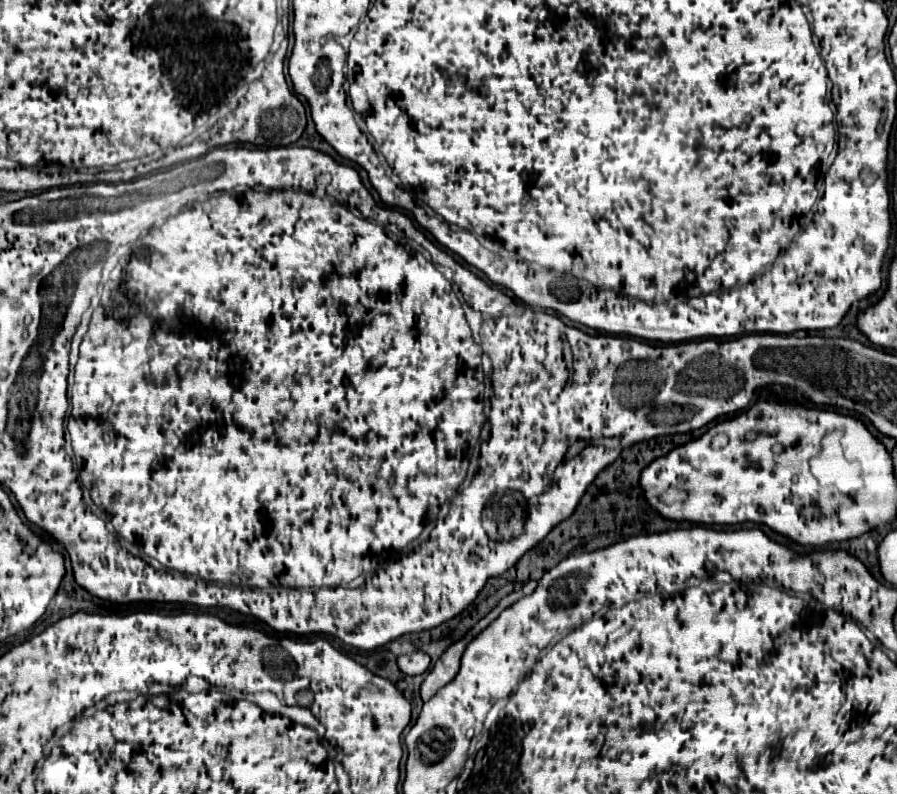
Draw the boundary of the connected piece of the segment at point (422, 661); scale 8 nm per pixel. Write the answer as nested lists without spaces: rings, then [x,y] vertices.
[[[416,650],[412,654],[402,654],[402,656],[398,656],[398,666],[404,674],[418,676],[418,674],[424,674],[428,670],[430,656],[422,650]]]

